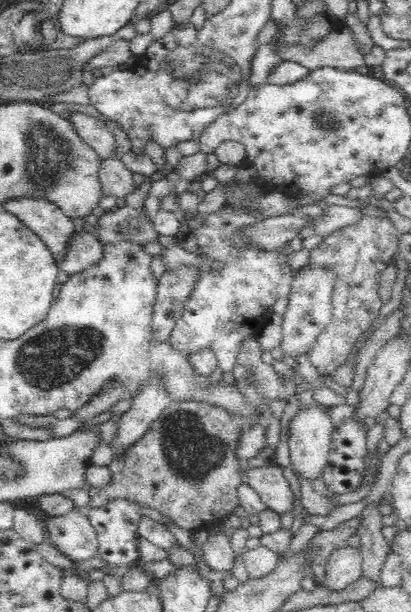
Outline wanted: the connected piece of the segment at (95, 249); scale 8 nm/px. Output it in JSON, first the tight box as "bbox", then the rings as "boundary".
{"bbox":[58,231,104,274],"boundary":[[[75,231],[70,241],[70,249],[64,260],[60,261],[58,270],[67,274],[82,273],[84,269],[96,265],[104,255],[104,245],[96,234],[87,231]]]}

